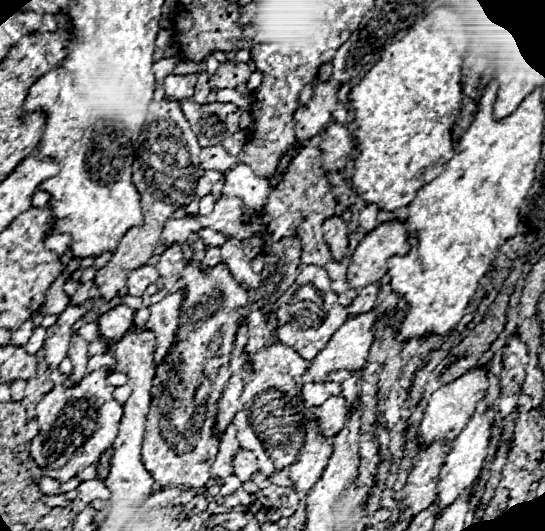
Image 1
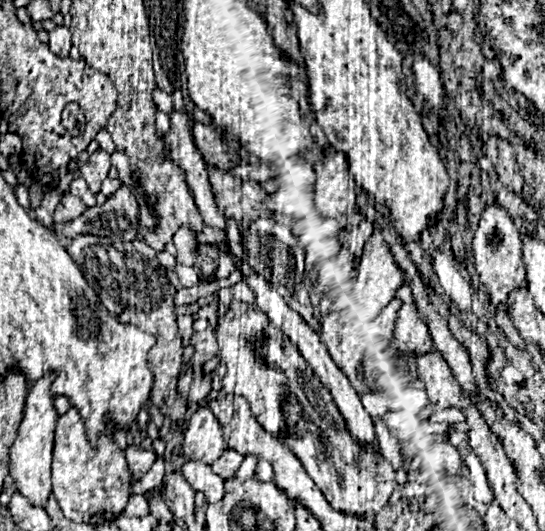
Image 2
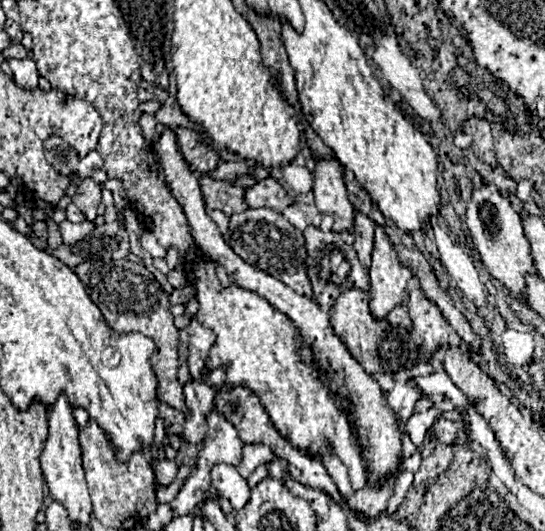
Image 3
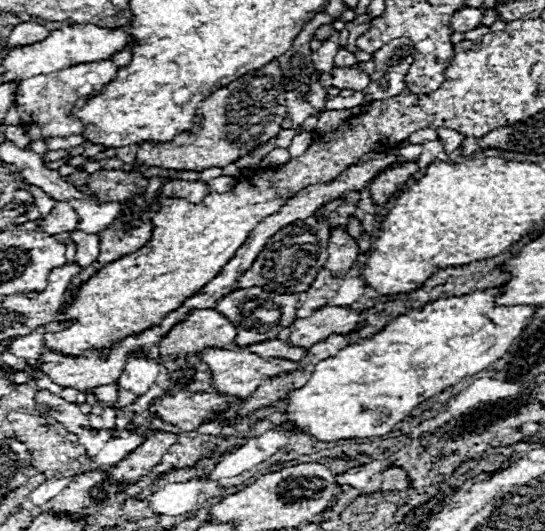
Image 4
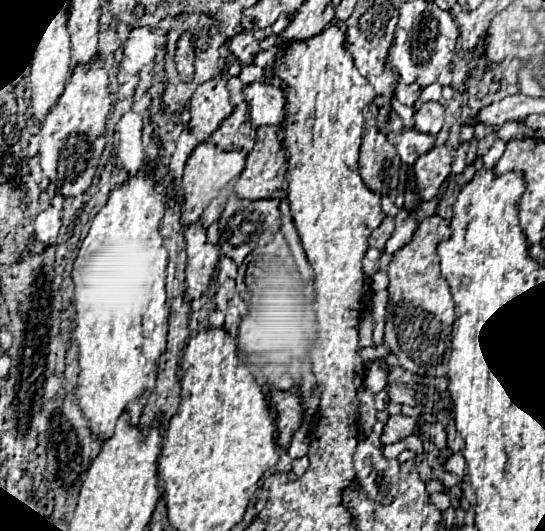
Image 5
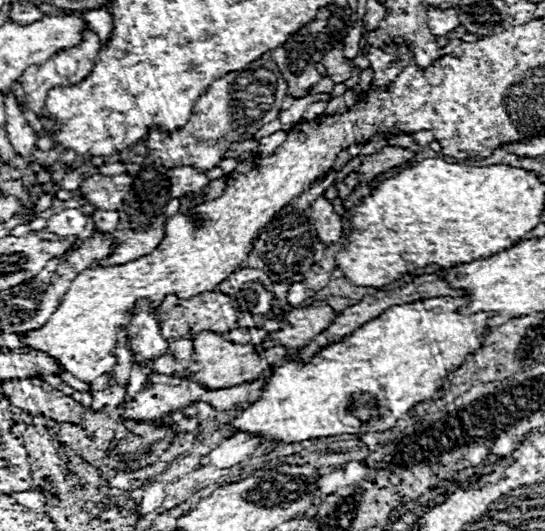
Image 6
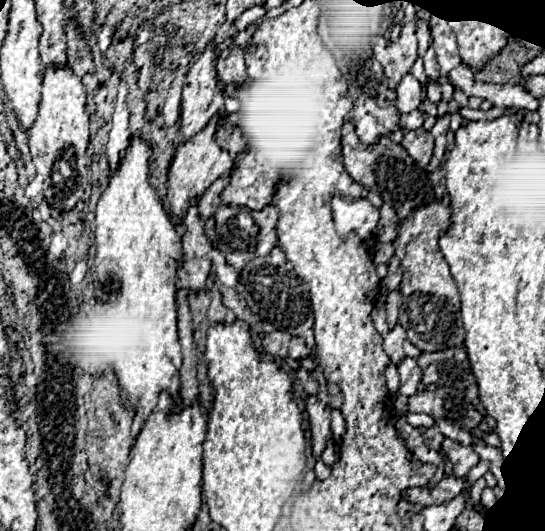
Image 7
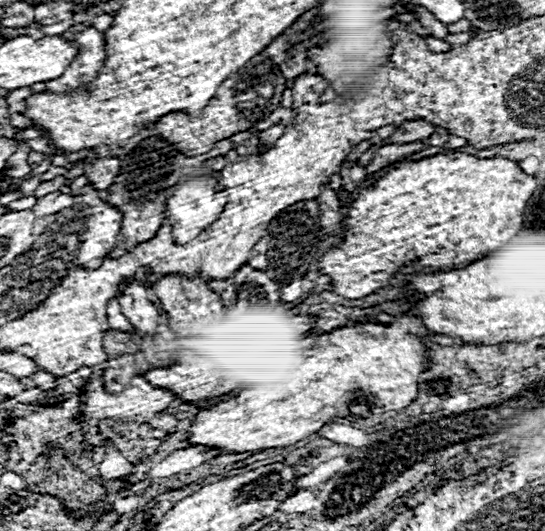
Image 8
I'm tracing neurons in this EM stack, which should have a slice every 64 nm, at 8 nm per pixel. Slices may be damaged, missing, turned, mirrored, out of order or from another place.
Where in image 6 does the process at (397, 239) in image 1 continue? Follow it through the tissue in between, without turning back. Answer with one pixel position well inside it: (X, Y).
(301, 325)

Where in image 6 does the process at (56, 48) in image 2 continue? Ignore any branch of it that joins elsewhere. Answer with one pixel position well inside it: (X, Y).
(441, 22)

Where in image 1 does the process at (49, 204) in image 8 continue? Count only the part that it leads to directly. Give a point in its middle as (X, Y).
(78, 354)

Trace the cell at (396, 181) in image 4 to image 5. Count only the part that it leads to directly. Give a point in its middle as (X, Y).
(287, 411)

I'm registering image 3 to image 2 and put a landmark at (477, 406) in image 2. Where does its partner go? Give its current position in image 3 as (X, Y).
(497, 381)

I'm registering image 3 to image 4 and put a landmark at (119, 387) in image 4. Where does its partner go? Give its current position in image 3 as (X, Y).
(404, 416)

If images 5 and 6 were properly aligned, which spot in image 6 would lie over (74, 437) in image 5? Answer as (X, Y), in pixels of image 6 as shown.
(523, 338)

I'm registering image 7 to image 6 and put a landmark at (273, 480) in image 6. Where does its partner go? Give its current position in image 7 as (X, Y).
(72, 183)

